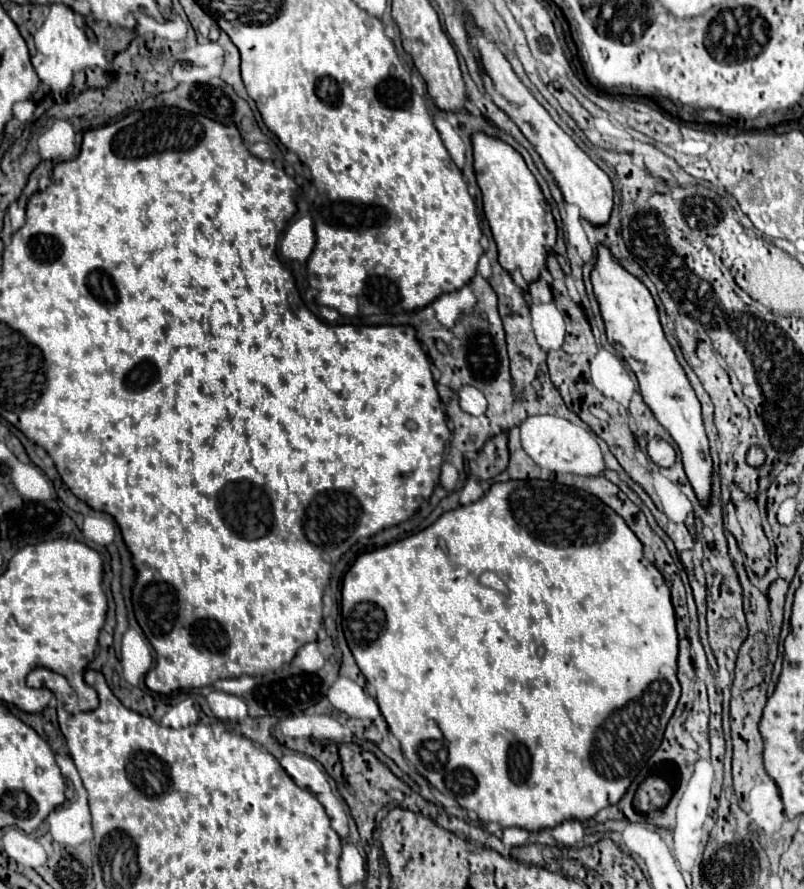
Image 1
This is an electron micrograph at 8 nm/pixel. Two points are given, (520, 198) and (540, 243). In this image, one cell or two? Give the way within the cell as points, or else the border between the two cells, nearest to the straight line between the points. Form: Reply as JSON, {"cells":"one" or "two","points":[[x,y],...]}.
{"cells":"one","points":[[537,229]]}

